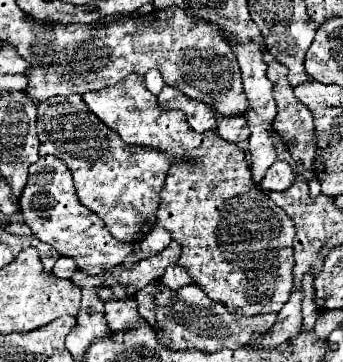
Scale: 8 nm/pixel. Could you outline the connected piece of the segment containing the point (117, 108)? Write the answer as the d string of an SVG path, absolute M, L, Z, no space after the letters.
M130 75L118 85L84 93L82 99L90 111L126 143L154 147L174 157L166 177L166 187L160 195L156 223L168 229L172 239L182 245L178 263L180 267L188 269L192 281L202 287L210 299L224 303L230 313L278 313L294 289L294 225L292 219L286 217L284 209L280 209L264 191L254 185L250 165L246 163L246 153L238 145L224 141L216 129L210 129L210 133L196 133L190 129L184 113L180 111L160 111L156 95L146 89L142 75Z

